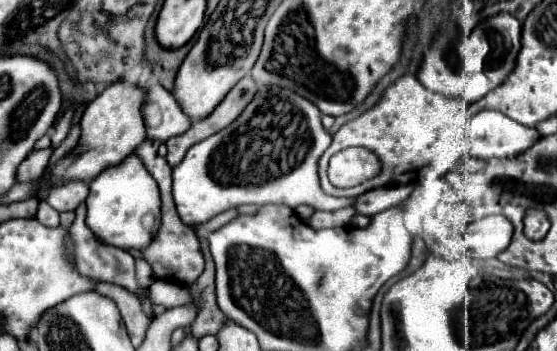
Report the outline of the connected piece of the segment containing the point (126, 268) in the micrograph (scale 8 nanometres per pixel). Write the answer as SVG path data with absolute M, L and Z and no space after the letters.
M85 205L77 207L77 217L75 217L69 231L71 231L71 237L75 241L75 265L77 265L77 271L81 275L87 275L87 277L97 279L97 281L109 281L109 283L121 285L121 287L125 287L133 293L141 293L141 287L135 279L135 259L133 259L133 255L129 255L125 249L101 243L93 235L93 231L85 223Z

